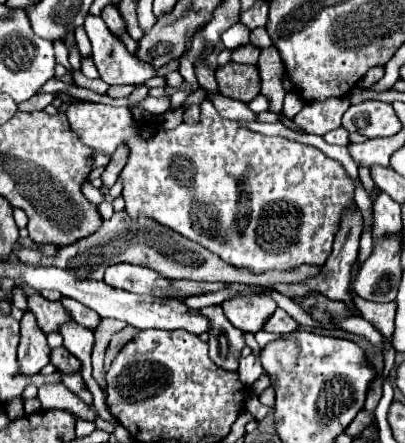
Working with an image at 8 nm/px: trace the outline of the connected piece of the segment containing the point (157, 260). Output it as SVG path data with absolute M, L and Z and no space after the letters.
M125 211L113 213L109 221L103 221L103 225L89 237L79 239L71 245L61 247L57 257L45 257L39 251L33 249L19 249L17 257L27 265L43 265L43 267L59 267L65 271L71 271L77 279L103 279L103 271L107 265L113 263L135 263L135 265L149 265L161 275L167 275L169 279L191 279L191 281L223 281L223 283L247 283L247 285L275 285L275 283L301 283L307 279L313 279L321 273L321 267L317 265L301 265L287 271L265 271L265 273L253 273L247 269L231 267L229 263L223 263L215 253L207 251L203 245L185 239L183 235L165 229L163 225L151 221L151 219L139 219L131 221Z

